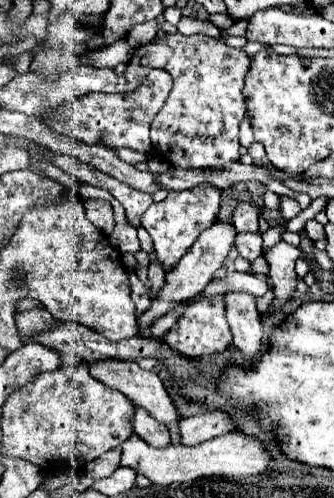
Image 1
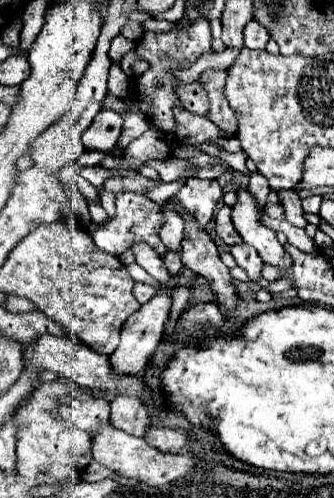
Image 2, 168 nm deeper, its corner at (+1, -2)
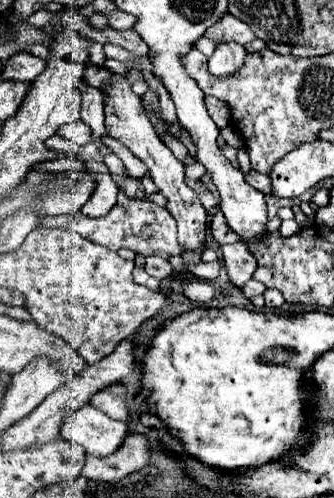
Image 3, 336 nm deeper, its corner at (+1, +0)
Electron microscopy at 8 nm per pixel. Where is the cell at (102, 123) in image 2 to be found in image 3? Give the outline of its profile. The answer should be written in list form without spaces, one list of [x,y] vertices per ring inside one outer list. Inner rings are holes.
[[[75,120],[71,124],[63,124],[63,128],[59,128],[59,134],[67,140],[71,140],[73,144],[87,144],[91,140],[91,128],[83,122],[83,120]]]

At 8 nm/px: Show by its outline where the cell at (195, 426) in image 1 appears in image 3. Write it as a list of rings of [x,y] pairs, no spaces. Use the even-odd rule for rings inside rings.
[[[129,434],[123,444],[119,446],[119,452],[113,452],[105,458],[85,456],[85,470],[83,476],[89,480],[103,480],[113,482],[129,476],[131,472],[145,468],[149,464],[149,448],[147,440],[141,434]]]

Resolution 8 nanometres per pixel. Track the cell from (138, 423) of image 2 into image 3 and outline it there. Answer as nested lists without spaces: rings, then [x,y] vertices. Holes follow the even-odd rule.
[[[109,384],[107,388],[103,388],[103,392],[97,392],[97,396],[89,400],[89,404],[115,420],[125,422],[129,416],[125,404],[125,388],[121,384]]]

